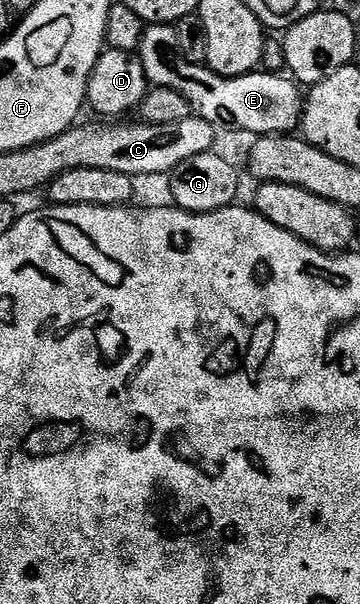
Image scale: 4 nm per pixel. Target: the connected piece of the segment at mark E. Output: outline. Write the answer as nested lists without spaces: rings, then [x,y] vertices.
[[[170,25],[144,28],[137,56],[143,60],[145,75],[152,86],[185,95],[192,114],[208,121],[217,131],[249,131],[260,137],[287,135],[300,128],[305,97],[300,86],[286,76],[256,71],[240,77],[223,77],[206,64],[189,63],[179,54],[177,35]]]

